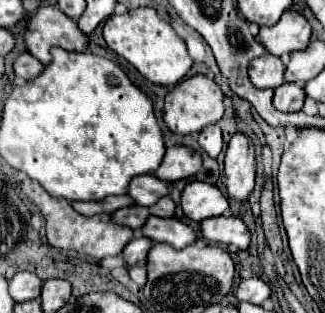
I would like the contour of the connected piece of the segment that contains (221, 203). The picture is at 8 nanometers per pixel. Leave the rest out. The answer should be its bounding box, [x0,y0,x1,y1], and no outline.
[180,180,228,222]

